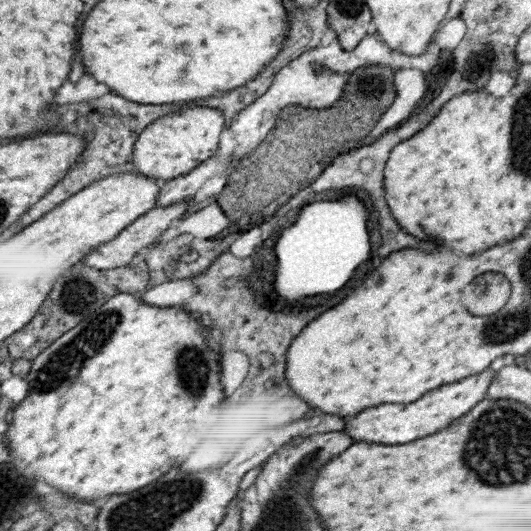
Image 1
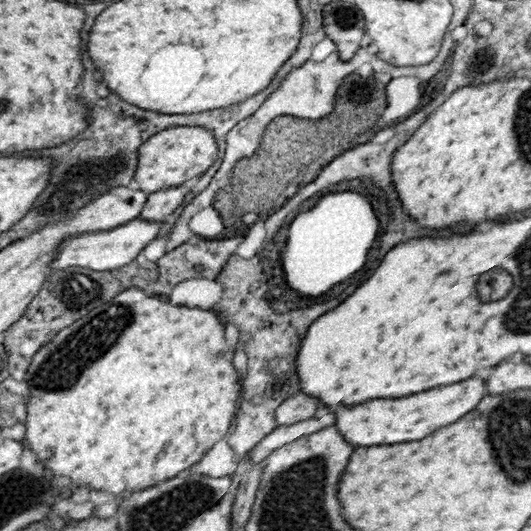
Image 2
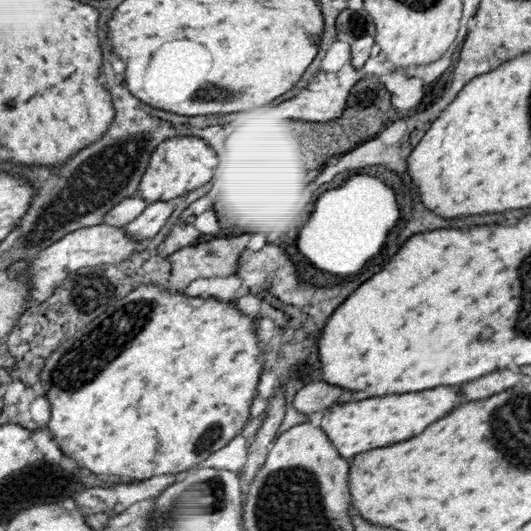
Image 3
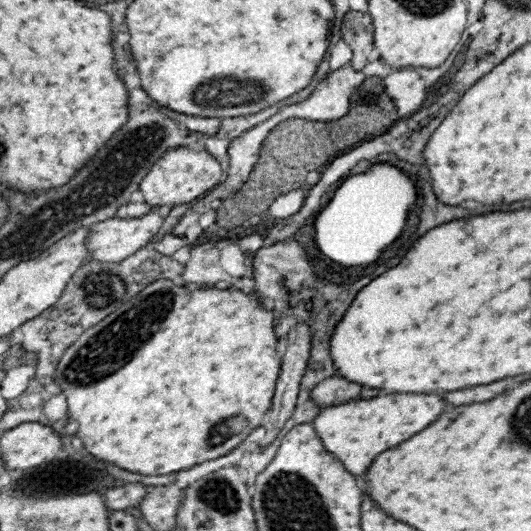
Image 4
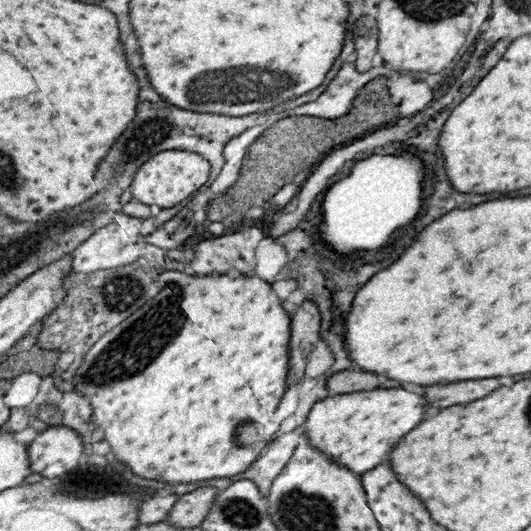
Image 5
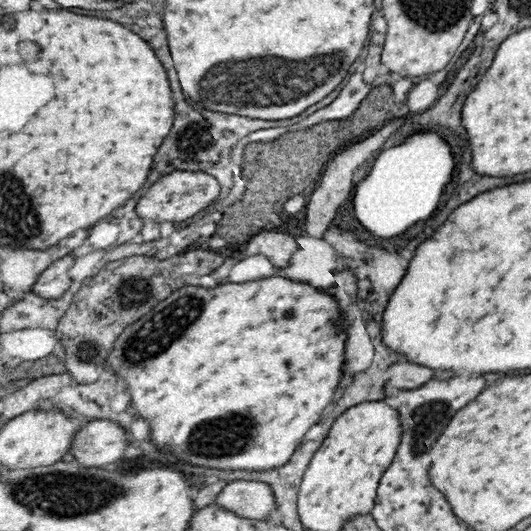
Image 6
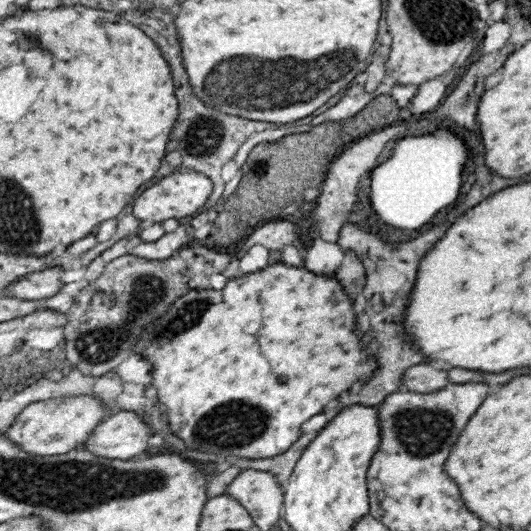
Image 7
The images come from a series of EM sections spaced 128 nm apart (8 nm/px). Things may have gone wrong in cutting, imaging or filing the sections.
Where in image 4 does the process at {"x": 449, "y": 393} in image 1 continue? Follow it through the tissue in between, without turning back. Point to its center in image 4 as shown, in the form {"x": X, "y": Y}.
{"x": 356, "y": 432}

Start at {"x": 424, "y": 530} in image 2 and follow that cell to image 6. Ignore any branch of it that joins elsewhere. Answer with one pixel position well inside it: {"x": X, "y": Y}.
{"x": 527, "y": 442}

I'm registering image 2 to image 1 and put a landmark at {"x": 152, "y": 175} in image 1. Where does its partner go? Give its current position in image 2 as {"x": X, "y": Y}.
{"x": 148, "y": 178}

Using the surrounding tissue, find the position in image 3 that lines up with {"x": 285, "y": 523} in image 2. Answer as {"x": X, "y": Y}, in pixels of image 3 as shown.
{"x": 279, "y": 526}

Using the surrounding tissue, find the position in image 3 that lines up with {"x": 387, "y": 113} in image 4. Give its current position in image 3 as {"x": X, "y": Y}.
{"x": 387, "y": 115}

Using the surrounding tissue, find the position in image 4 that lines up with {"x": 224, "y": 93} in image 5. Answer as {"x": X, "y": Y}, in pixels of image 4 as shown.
{"x": 229, "y": 99}

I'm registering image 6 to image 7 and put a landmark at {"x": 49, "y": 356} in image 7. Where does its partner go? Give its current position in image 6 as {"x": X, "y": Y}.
{"x": 49, "y": 362}

